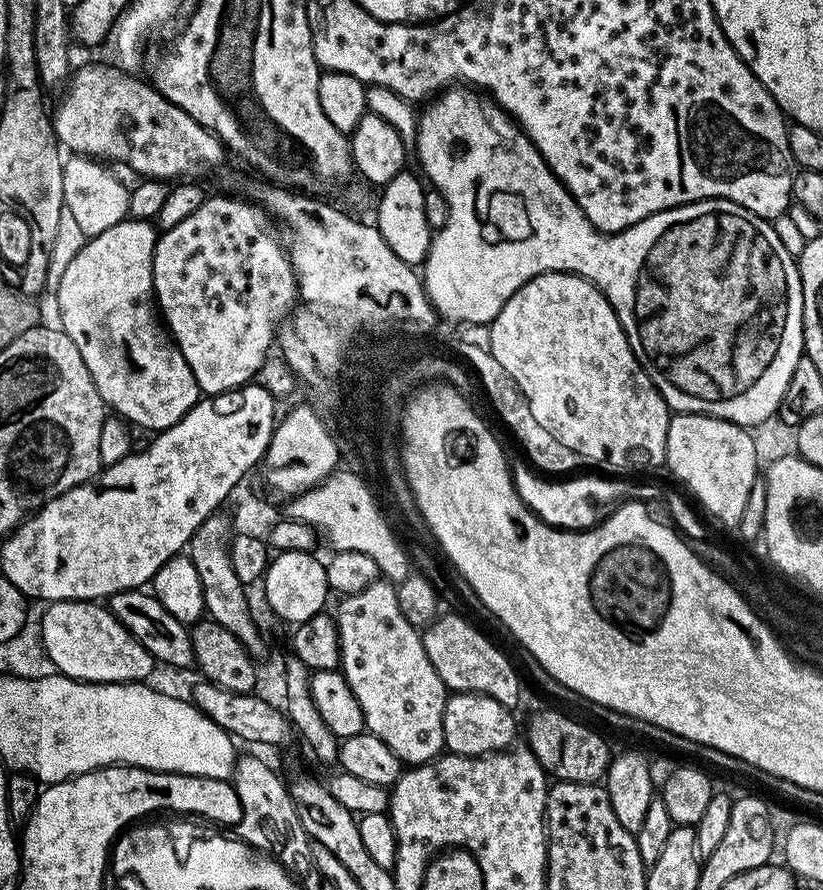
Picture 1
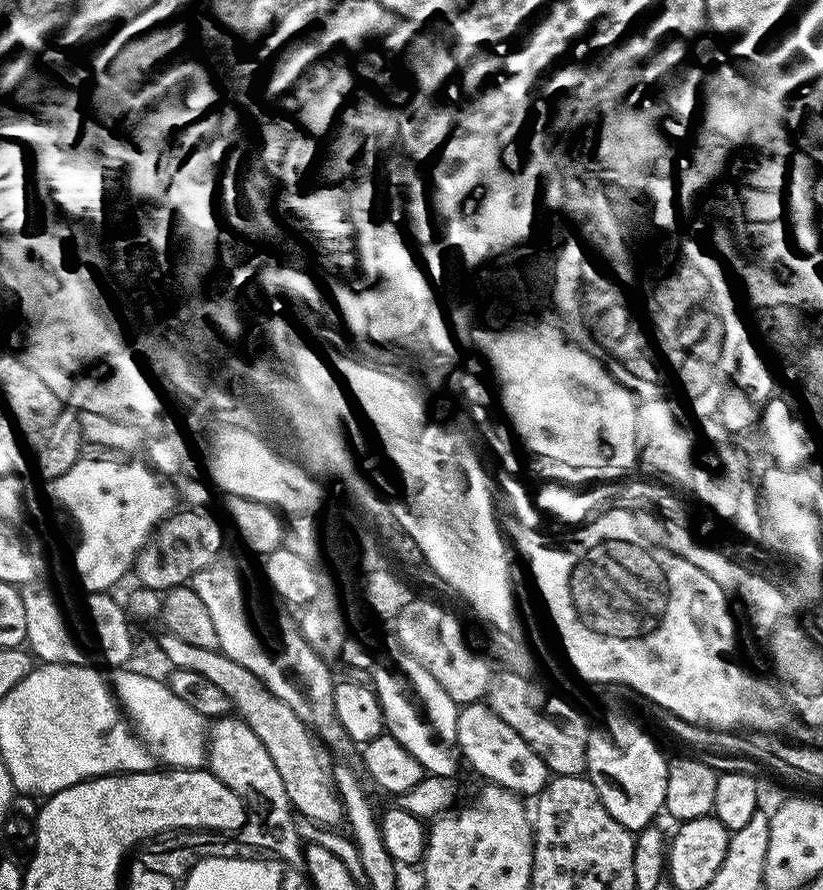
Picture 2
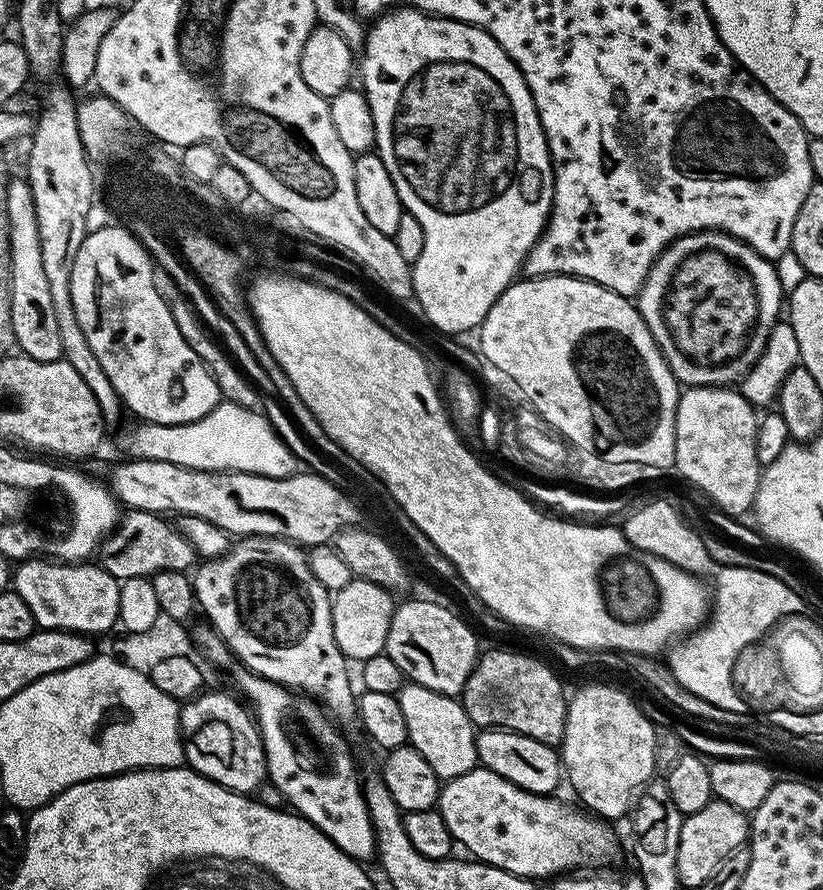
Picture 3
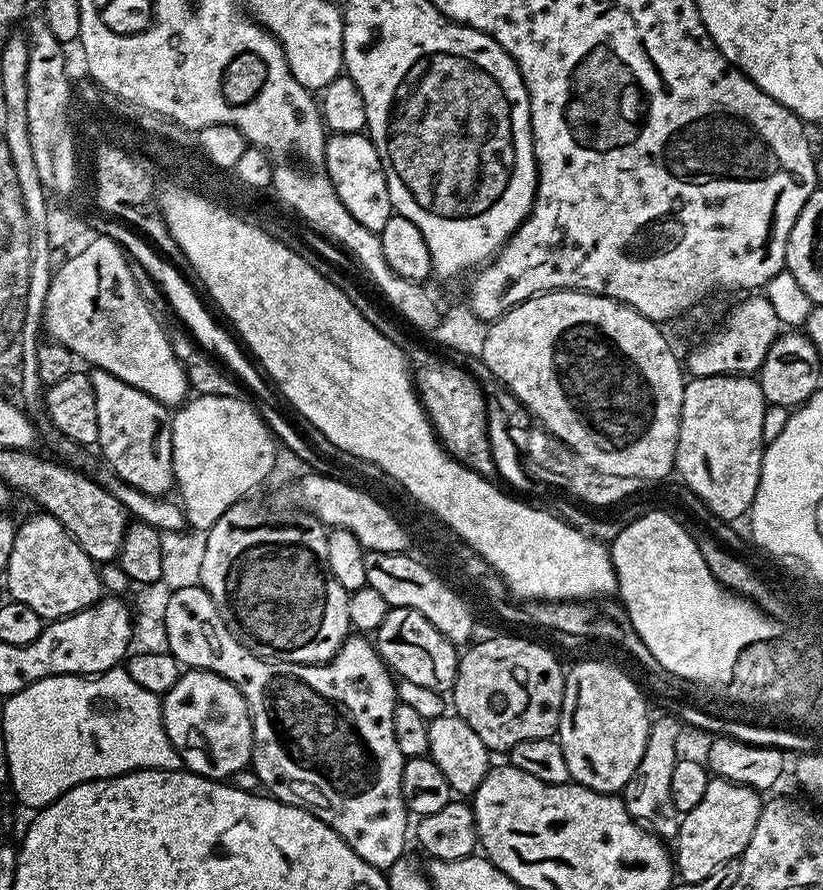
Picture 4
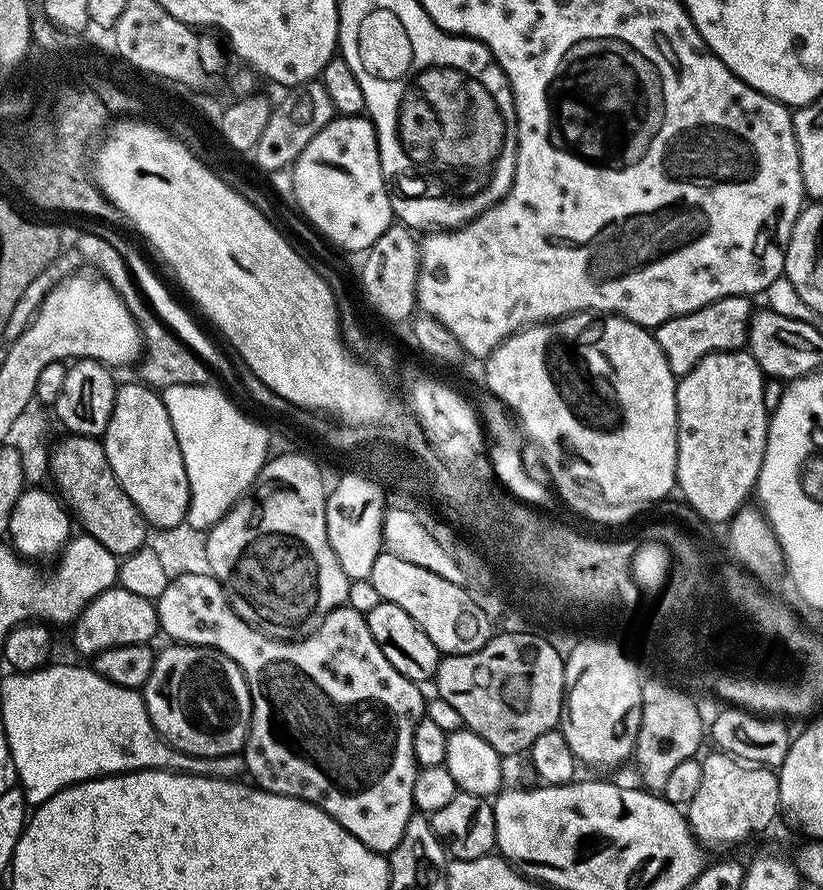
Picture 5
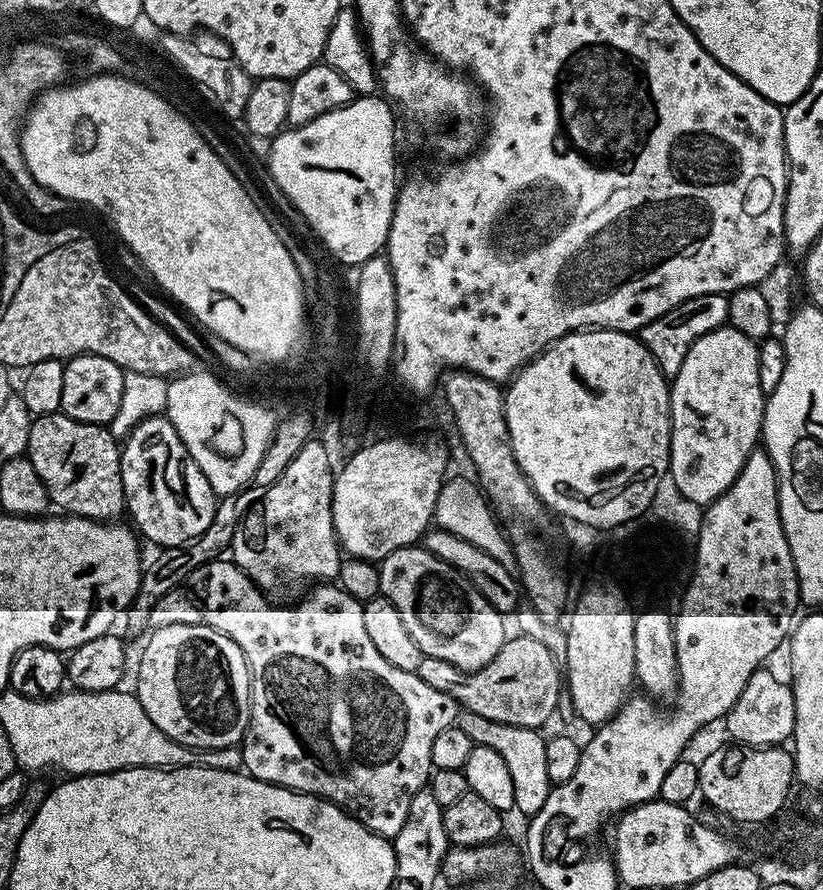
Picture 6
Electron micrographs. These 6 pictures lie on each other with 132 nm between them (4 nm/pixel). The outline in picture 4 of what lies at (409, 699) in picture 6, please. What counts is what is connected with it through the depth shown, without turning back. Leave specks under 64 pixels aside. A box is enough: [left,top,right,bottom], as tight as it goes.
[166,583,410,870]

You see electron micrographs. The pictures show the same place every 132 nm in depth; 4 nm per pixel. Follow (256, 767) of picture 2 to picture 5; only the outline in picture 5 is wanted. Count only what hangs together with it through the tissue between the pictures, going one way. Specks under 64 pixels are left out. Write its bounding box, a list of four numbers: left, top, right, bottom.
[142,642,252,756]

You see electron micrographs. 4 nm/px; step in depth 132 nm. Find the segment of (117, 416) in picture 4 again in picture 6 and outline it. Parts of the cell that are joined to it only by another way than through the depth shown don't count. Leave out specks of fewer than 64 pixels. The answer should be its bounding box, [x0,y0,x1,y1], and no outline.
[120,415,218,549]

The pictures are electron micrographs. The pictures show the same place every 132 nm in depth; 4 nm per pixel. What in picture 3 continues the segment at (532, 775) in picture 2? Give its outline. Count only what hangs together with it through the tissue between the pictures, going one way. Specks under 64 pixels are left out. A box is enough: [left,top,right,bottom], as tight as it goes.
[476,728,562,796]

